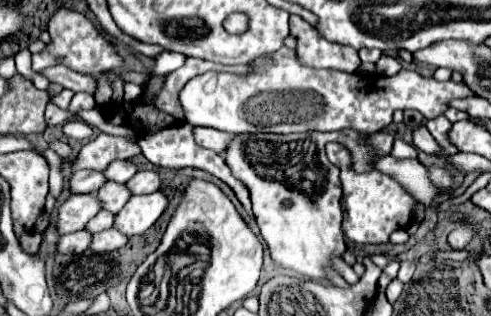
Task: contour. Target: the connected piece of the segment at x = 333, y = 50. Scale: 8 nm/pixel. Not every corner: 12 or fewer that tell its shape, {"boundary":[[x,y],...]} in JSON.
{"boundary":[[300,16],[290,34],[306,66],[356,72],[356,50],[320,38]]}

